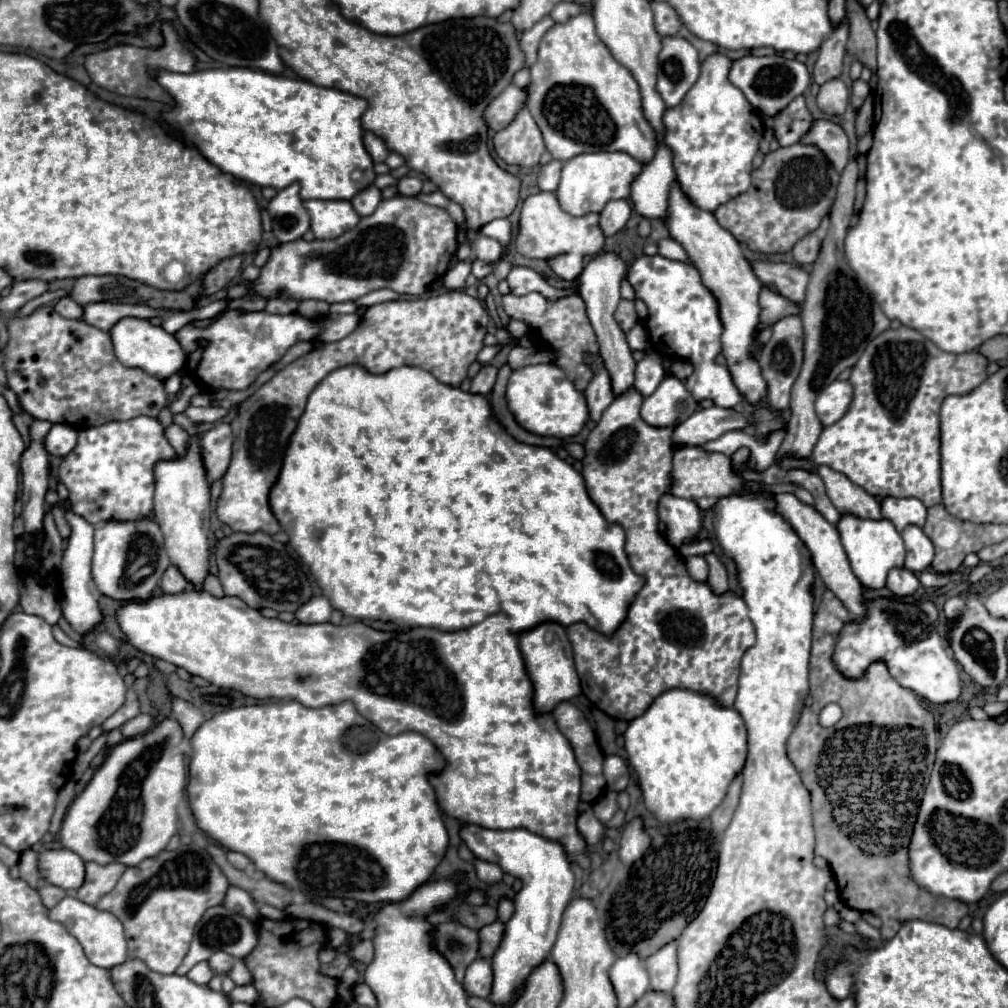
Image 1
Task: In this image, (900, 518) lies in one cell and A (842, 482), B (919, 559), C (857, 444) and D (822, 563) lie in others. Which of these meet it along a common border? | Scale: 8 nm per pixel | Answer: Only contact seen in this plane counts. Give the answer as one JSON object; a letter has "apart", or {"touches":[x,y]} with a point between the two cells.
{"A":{"touches":[880,508]},"B":{"touches":[911,524]},"C":{"touches":[907,497]},"D":"apart"}

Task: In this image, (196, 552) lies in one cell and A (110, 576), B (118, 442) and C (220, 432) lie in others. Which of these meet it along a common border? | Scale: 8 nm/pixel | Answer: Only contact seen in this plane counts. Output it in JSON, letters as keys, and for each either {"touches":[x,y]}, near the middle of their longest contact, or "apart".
{"A":{"touches":[162,540]},"B":{"touches":[153,480]},"C":{"touches":[203,462]}}

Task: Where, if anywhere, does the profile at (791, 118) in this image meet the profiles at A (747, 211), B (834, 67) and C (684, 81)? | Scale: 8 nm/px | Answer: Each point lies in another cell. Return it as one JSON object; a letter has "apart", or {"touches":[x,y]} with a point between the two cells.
{"A":{"touches":[790,145]},"B":"apart","C":"apart"}

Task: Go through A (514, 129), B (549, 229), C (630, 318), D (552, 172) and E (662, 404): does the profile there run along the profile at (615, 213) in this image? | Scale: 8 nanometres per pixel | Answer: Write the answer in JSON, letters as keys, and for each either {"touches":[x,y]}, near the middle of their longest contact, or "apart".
{"A":"apart","B":{"touches":[600,227]},"C":"apart","D":"apart","E":"apart"}

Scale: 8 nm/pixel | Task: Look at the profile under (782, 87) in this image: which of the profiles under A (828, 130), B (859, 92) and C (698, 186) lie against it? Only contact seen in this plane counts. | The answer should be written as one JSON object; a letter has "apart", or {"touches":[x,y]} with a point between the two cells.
{"A":"apart","B":"apart","C":{"touches":[741,90]}}

